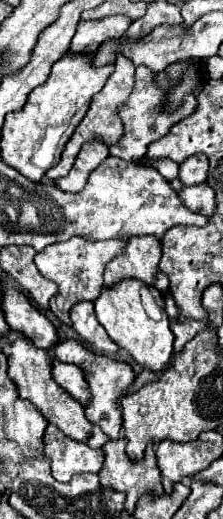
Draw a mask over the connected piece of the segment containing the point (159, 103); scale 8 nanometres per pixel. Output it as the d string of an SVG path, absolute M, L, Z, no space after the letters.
M176 62L176 64L168 66L168 68L164 70L164 74L166 74L166 78L168 78L168 86L158 86L158 84L156 84L156 74L154 74L150 68L146 68L146 66L138 66L138 68L136 68L136 76L134 76L134 78L136 78L136 84L134 84L134 88L132 88L128 100L120 106L120 112L118 112L118 116L122 118L122 124L124 124L124 134L122 134L122 138L110 148L110 154L112 154L112 156L118 156L118 158L128 160L128 162L130 162L130 160L144 158L144 154L146 154L146 150L148 150L148 144L152 144L152 142L156 142L158 138L166 136L174 124L178 124L180 120L184 120L186 116L190 116L190 114L196 110L196 106L198 106L196 96L202 92L204 80L200 80L200 88L196 88L196 90L190 92L190 94L186 94L182 106L178 106L176 110L168 110L168 92L170 92L170 88L178 86L180 76L182 76L190 66L192 66L192 62Z

